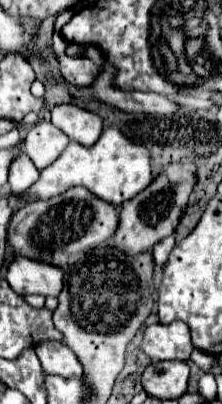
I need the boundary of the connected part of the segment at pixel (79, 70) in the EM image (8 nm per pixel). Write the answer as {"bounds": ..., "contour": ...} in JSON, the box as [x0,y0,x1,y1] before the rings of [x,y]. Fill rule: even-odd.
{"bounds":[52,31,100,87],"contour":[[[54,31],[52,42],[56,57],[58,57],[58,69],[60,69],[62,79],[76,87],[88,87],[100,73],[98,65],[94,61],[90,61],[88,57],[66,55],[66,41],[61,32]]]}

